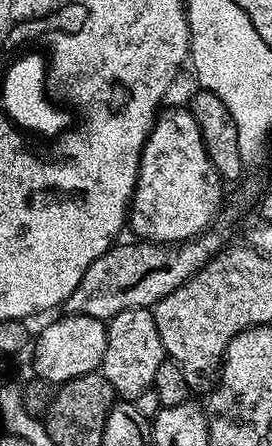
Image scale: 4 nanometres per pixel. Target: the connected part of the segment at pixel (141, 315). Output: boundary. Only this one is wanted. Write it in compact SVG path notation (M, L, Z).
M140 306L119 312L108 319L105 335L107 348L103 352L99 372L111 384L114 395L121 400L132 400L151 390L155 371L167 360L163 340L159 340L159 328L155 328L152 309Z

